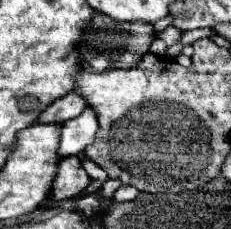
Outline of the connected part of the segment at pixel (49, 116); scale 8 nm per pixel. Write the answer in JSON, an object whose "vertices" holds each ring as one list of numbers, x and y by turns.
{"vertices":[[68,93,60,99,56,99,54,103,50,103,42,113,40,117,36,119,36,123,64,123,68,119,74,119,76,115,82,113,84,109,84,99,80,99,76,93]]}

